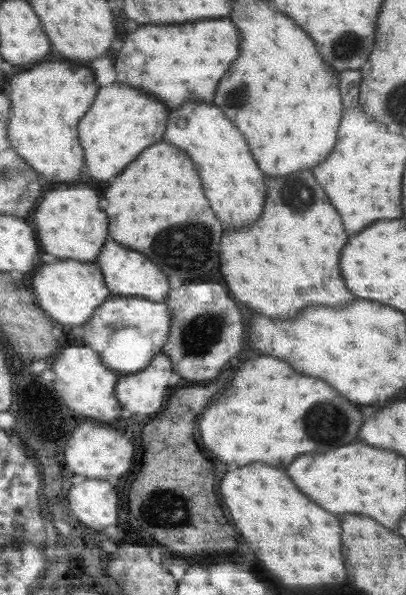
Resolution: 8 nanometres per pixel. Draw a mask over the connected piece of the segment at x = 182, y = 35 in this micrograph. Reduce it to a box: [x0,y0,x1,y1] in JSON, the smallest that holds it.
[115,20,239,108]

